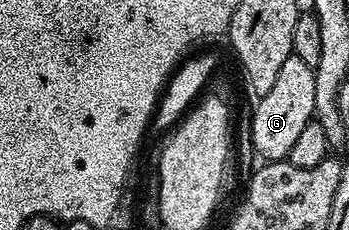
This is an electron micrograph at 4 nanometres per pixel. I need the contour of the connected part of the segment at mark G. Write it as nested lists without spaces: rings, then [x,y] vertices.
[[[293,53],[282,63],[282,69],[274,79],[274,88],[270,88],[270,92],[266,92],[266,96],[262,96],[253,105],[256,107],[252,110],[252,146],[261,154],[261,159],[287,159],[290,148],[294,148],[302,128],[306,128],[306,124],[313,121],[316,112],[315,83],[315,69],[306,64],[306,60],[298,60],[298,56]]]

